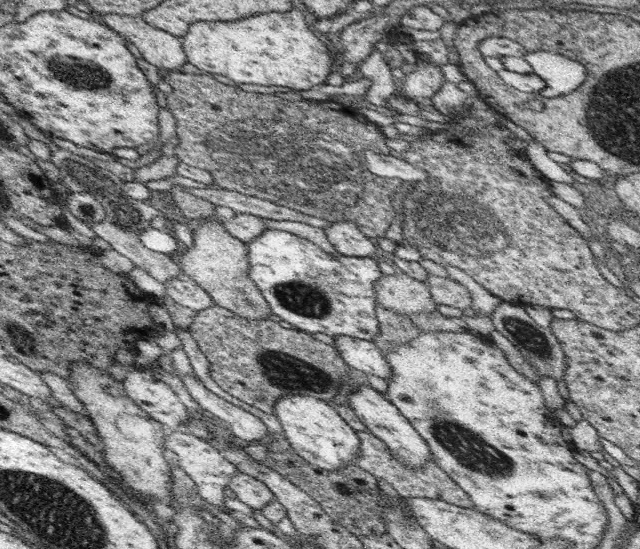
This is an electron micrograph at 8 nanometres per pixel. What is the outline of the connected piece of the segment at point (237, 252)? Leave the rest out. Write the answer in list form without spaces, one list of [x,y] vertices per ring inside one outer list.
[[[205,218],[205,220],[207,223],[199,225],[195,231],[191,230],[194,246],[184,251],[180,257],[179,267],[181,267],[182,273],[187,274],[203,287],[213,298],[215,304],[235,313],[240,319],[269,319],[273,311],[249,275],[250,261],[246,243],[233,237],[225,229],[223,223],[210,218]]]

